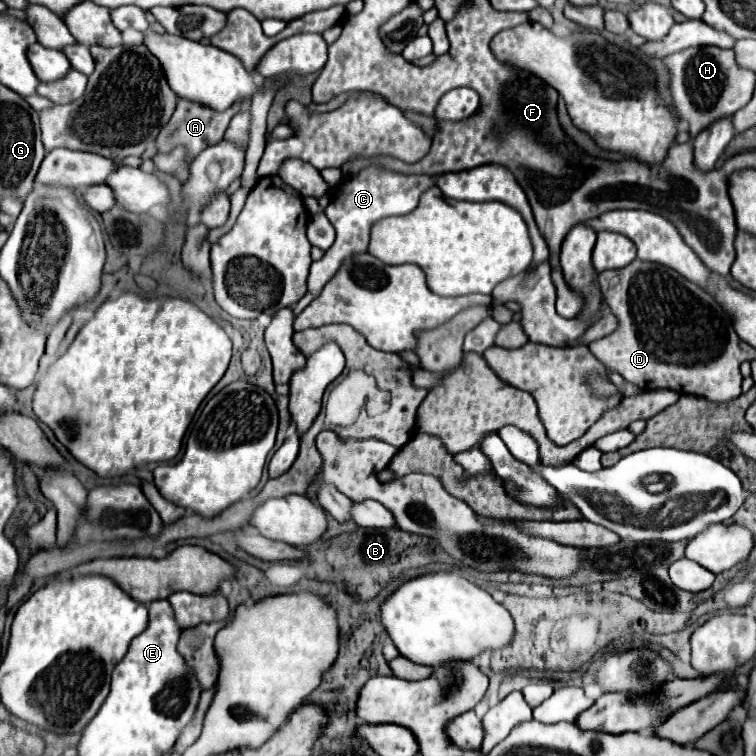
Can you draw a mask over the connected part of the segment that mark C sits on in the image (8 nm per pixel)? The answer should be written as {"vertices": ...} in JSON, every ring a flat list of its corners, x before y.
{"vertices":[[368,167,360,171,360,175,344,181,342,191,338,193,336,199,330,201,330,205,324,211,336,229,336,241,320,261,312,263,308,277,308,293,318,295,322,287,332,279,332,275,340,269,340,263,348,255,368,249,372,223,376,223,382,217,410,213,418,205,420,195,432,185,434,179,428,175,394,175,394,171,380,171,378,167]]}

